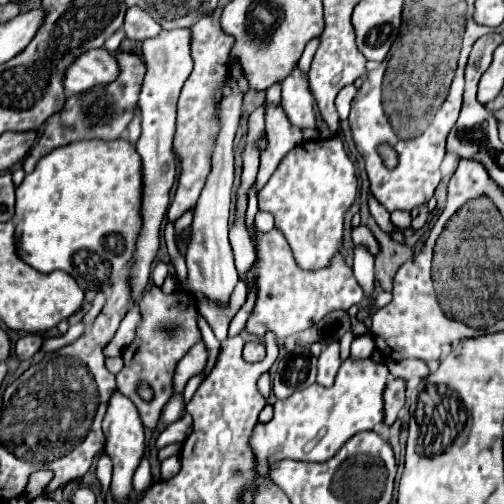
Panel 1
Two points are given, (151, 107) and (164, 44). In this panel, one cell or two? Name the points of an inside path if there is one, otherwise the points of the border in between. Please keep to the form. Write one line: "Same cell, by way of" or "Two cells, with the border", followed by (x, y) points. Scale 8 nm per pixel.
Same cell, by way of (168, 74)

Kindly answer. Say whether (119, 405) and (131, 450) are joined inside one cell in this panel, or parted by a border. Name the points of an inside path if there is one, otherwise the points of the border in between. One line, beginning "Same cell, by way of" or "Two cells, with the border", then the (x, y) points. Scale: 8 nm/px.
Same cell, by way of (127, 438)

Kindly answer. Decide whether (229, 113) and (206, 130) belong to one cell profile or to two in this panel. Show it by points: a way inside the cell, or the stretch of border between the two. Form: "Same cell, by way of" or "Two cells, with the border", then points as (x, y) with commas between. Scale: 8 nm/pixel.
Two cells, with the border (211, 170), (214, 141), (217, 139), (218, 133), (218, 102), (221, 101), (222, 86), (225, 85), (225, 79), (230, 76)

